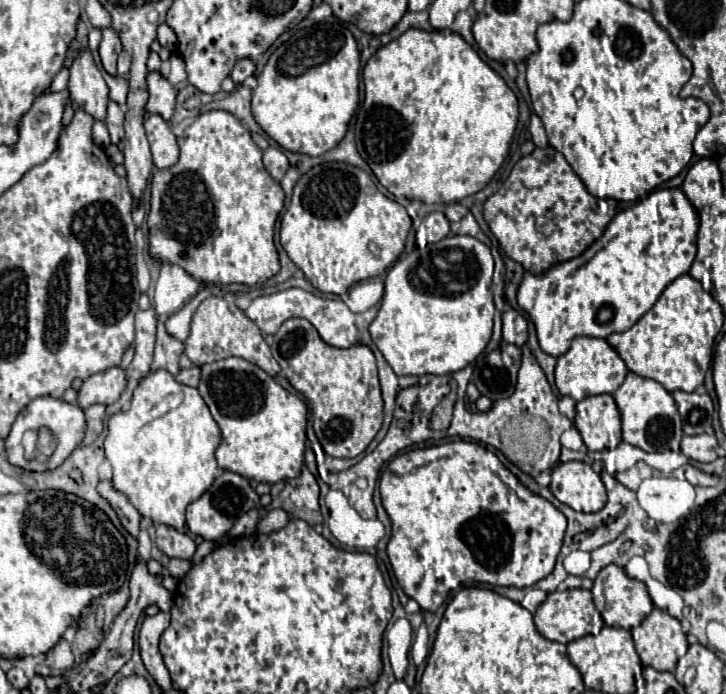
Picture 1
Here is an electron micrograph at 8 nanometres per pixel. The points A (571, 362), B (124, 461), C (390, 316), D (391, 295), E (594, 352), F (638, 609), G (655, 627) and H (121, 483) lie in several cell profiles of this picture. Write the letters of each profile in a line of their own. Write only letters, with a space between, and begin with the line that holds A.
A E
B H
C D
F
G

